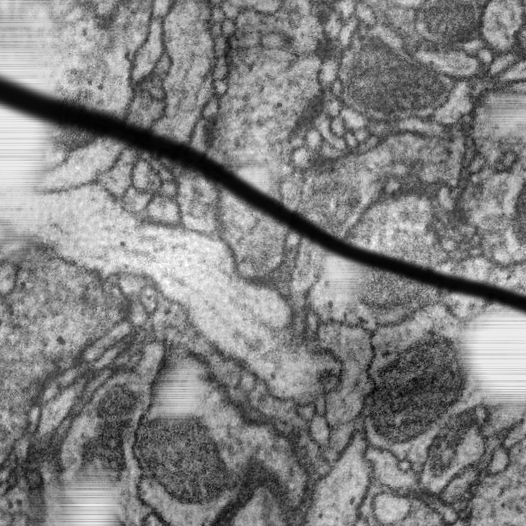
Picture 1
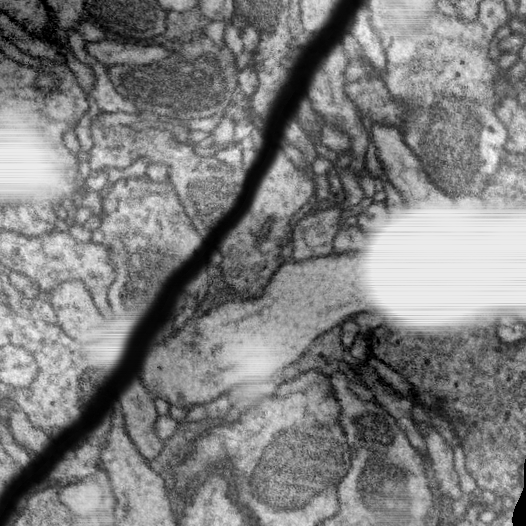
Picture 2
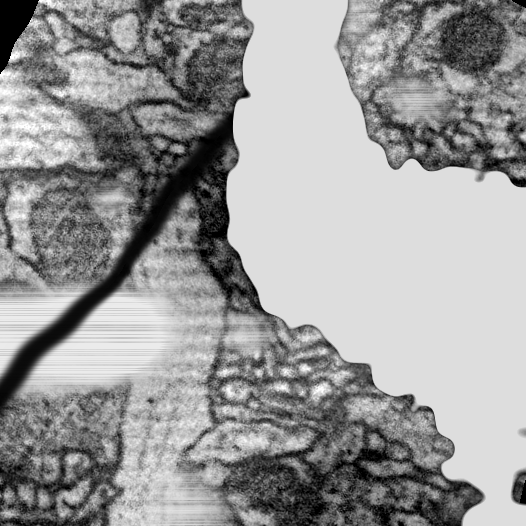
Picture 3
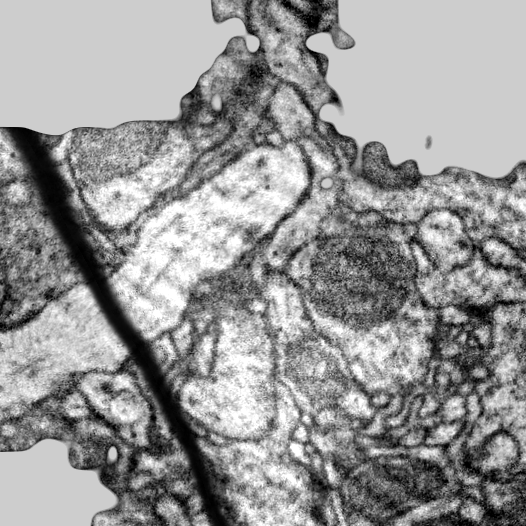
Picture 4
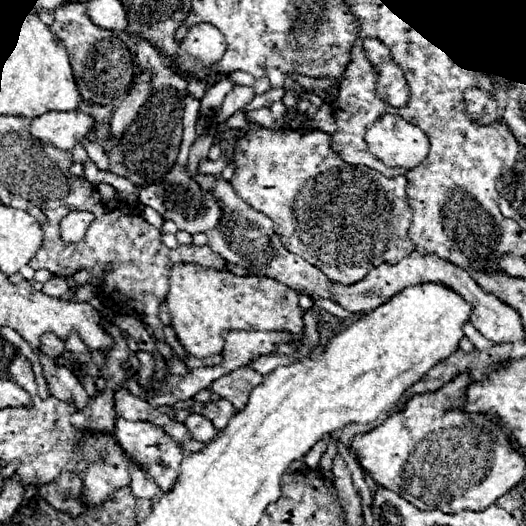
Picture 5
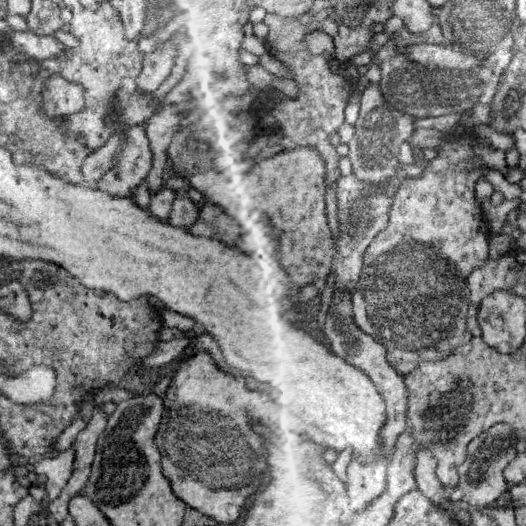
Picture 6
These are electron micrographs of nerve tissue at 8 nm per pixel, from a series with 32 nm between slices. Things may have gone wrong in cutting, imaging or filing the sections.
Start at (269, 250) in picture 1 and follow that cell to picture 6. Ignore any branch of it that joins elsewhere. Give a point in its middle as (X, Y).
(289, 187)

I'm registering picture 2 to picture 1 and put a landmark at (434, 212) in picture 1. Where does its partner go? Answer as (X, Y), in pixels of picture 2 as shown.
(110, 194)

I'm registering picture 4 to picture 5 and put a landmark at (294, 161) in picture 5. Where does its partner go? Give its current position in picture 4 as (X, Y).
(404, 338)

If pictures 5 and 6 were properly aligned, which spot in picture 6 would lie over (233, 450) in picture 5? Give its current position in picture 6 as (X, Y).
(152, 242)

